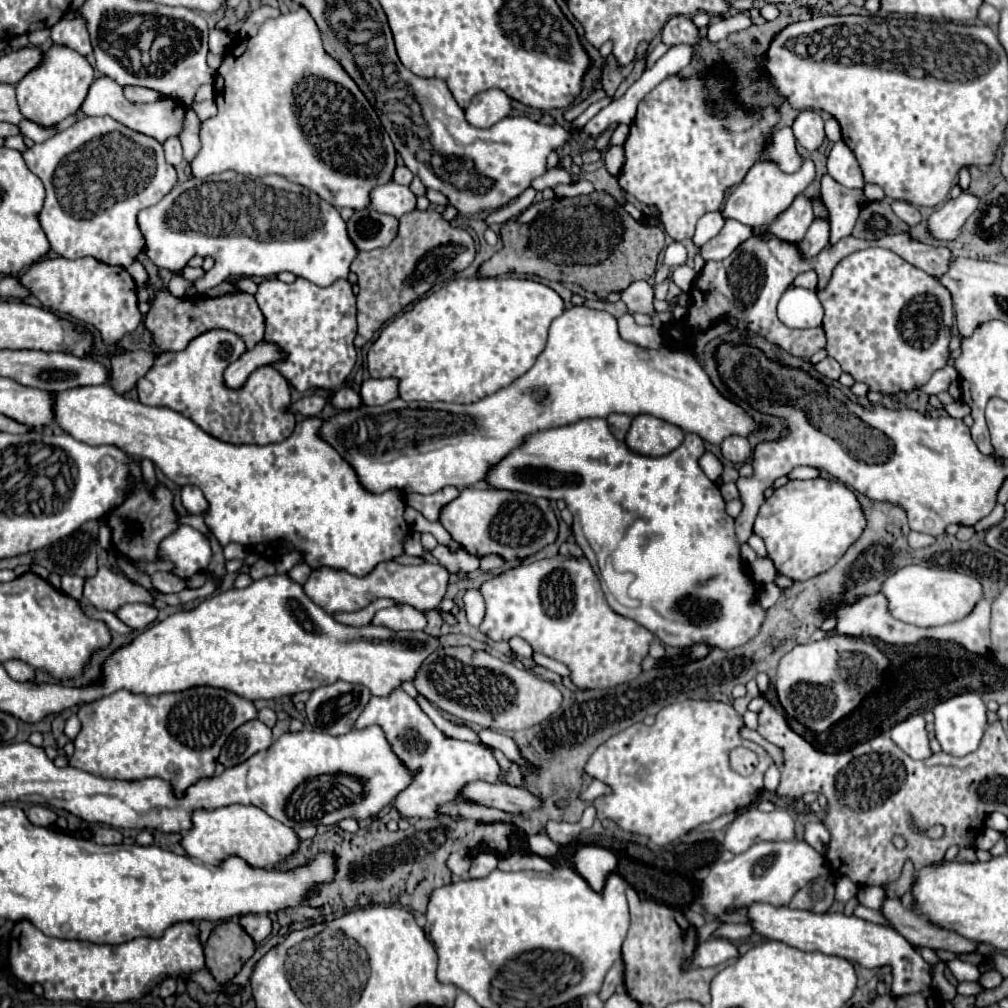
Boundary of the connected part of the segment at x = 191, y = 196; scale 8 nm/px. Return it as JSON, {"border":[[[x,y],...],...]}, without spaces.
{"border":[[[220,173],[206,179],[190,177],[184,183],[178,183],[162,201],[140,211],[138,225],[146,239],[146,255],[158,265],[172,273],[180,273],[186,263],[194,257],[214,257],[214,267],[210,277],[206,275],[198,289],[200,293],[224,283],[228,277],[274,277],[280,271],[290,271],[298,277],[304,277],[320,287],[328,287],[340,277],[348,277],[350,263],[358,255],[358,249],[352,245],[346,233],[346,223],[342,221],[336,207],[320,199],[310,189],[290,183],[280,175],[250,177],[240,173]]]}

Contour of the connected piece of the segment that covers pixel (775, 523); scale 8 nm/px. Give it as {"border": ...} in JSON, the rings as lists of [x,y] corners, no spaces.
{"border":[[[806,479],[788,481],[776,489],[760,507],[754,523],[754,533],[764,539],[768,557],[774,561],[778,573],[804,581],[828,571],[848,551],[848,547],[862,535],[866,517],[862,505],[852,489],[838,479]]]}

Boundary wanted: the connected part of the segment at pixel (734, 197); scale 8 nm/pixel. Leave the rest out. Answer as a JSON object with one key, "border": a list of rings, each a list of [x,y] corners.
{"border":[[[810,159],[804,161],[804,165],[800,167],[800,171],[788,175],[782,173],[776,163],[770,161],[756,161],[750,171],[746,173],[744,181],[738,183],[732,193],[726,197],[724,209],[720,211],[724,219],[738,219],[740,223],[746,223],[748,227],[754,227],[754,235],[760,239],[770,239],[772,233],[766,231],[766,227],[770,227],[770,223],[774,223],[774,219],[778,219],[778,215],[782,215],[782,211],[786,211],[786,207],[790,207],[790,203],[804,193],[804,189],[810,185],[810,181],[814,179],[814,163]]]}

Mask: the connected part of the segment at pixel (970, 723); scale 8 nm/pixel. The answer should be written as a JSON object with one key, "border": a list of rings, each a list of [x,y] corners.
{"border":[[[968,691],[968,693],[956,695],[948,701],[938,703],[934,707],[934,717],[936,717],[934,729],[936,729],[936,739],[942,745],[942,751],[950,753],[950,755],[956,755],[956,757],[962,757],[962,755],[968,755],[970,751],[976,751],[980,741],[982,741],[982,735],[988,727],[986,713],[988,713],[986,705],[976,691]]]}

